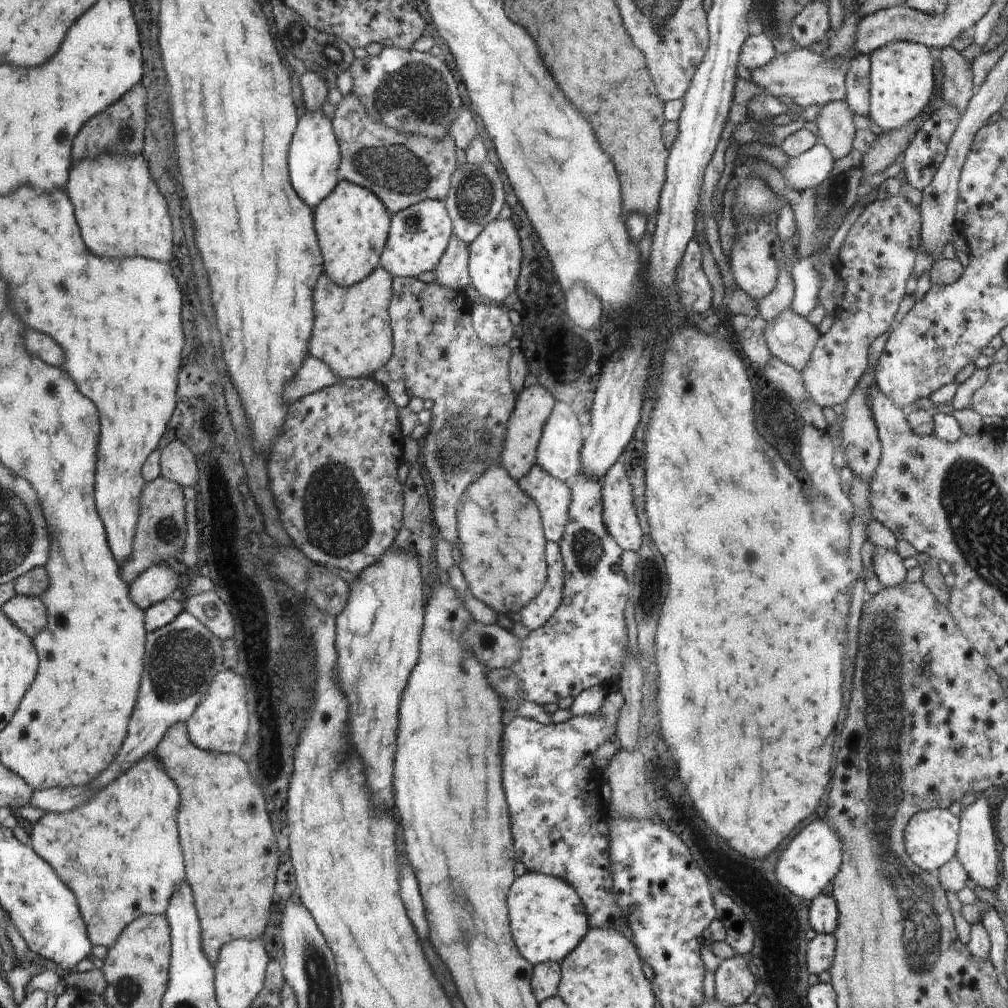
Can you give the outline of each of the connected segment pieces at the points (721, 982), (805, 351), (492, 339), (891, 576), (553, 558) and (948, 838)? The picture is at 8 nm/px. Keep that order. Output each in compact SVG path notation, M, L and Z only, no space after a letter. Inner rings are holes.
M735 953L723 958L715 970L714 978L715 999L727 1007L744 1004L748 996L754 992L756 984L742 955Z
M792 307L767 322L763 335L770 354L798 372L808 366L821 336L818 329Z
M490 302L474 303L472 324L481 342L491 347L507 345L514 336L508 309Z
M877 547L873 556L873 574L878 577L880 584L893 587L906 578L906 568L903 558L896 550Z
M547 541L545 559L547 562L546 582L540 594L520 612L523 625L530 631L544 626L562 600L564 565L559 543Z
M934 807L914 816L906 828L906 848L914 864L928 872L944 867L956 852L958 826L961 820L948 809Z

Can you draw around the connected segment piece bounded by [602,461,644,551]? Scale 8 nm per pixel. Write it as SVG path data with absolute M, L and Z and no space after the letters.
M622 462L613 464L608 474L602 477L603 480L606 480L606 524L610 524L610 532L614 532L614 540L622 544L623 549L638 551L644 540L644 530L640 529L636 518L636 510L632 504L632 486L628 482Z

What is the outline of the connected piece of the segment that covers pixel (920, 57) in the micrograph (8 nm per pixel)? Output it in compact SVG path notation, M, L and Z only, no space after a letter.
M896 41L873 50L868 115L884 130L899 129L924 112L934 92L932 54L925 44Z

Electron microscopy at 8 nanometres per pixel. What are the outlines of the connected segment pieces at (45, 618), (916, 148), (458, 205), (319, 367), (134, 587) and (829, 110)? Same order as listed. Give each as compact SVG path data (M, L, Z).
M17 594L1 609L33 640L49 627L49 606L41 596Z
M943 104L943 106L938 111L932 113L924 124L916 131L914 138L905 148L904 170L901 175L901 177L904 177L910 183L910 186L913 186L916 190L922 191L925 186L928 186L928 184L932 182L932 177L936 170L938 170L940 163L943 161L948 143L950 142L950 138L952 138L952 133L957 127L961 116L962 115L956 108Z
M488 158L482 164L468 164L468 162L459 164L457 170L453 172L448 198L444 201L452 218L453 235L470 244L486 224L497 218L506 202L500 171Z
M308 356L302 362L302 368L298 368L298 376L294 376L294 380L290 380L290 384L284 388L286 396L282 398L286 404L290 404L294 400L300 400L306 395L321 391L322 388L329 387L339 380L340 377L330 370L329 365Z
M177 562L155 564L131 584L130 594L135 603L147 611L155 604L168 599L179 586L182 588L185 577L185 570Z
M830 101L825 104L817 118L820 142L826 145L835 160L844 158L853 148L855 129L853 112L844 101Z

